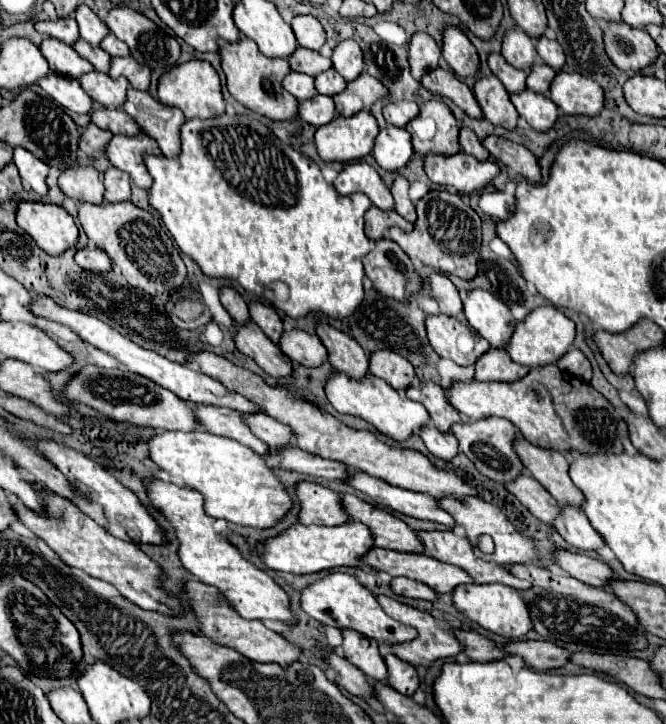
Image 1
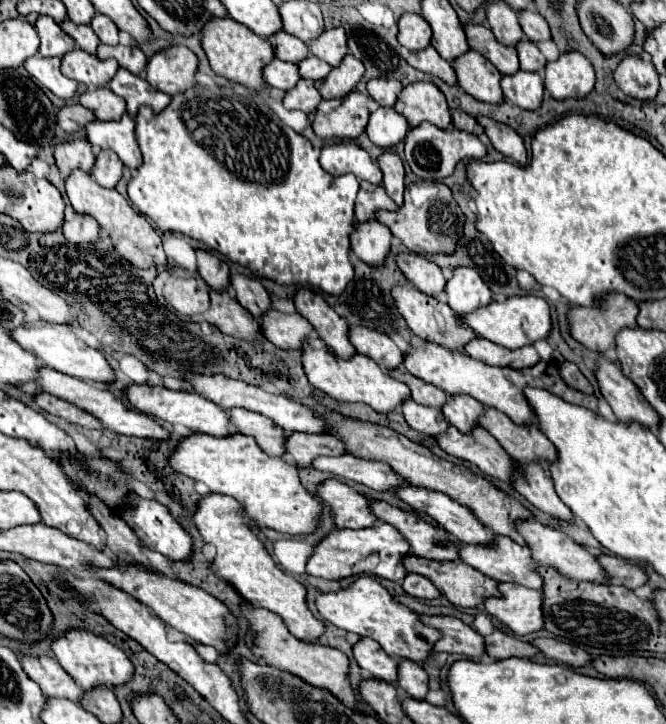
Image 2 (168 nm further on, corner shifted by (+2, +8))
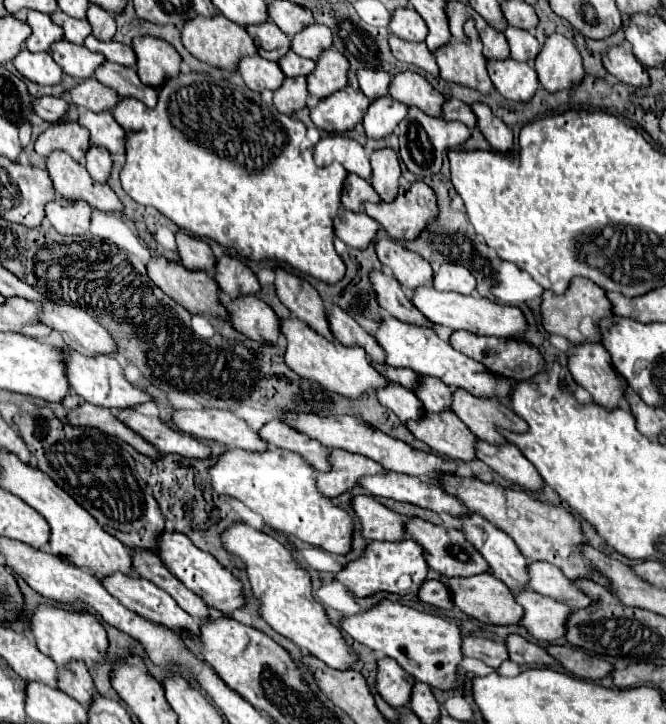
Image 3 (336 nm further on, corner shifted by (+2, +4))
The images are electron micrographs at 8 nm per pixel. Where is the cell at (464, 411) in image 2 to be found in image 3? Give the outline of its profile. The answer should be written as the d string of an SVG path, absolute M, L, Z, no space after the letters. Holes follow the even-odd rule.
M420 376L422 380L422 388L418 388L416 396L424 402L426 412L444 412L444 410L452 410L452 390L442 384L440 380L430 380Z

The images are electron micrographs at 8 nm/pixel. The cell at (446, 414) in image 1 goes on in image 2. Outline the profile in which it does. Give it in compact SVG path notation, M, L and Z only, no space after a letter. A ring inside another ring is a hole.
M394 368L394 370L388 370L388 374L400 382L404 382L408 388L410 388L410 394L412 398L418 402L418 404L424 404L424 406L436 406L436 408L442 408L442 404L446 402L446 394L440 390L440 388L434 388L432 384L426 384L424 380L418 380L416 376L412 376L410 372L404 372L400 368Z

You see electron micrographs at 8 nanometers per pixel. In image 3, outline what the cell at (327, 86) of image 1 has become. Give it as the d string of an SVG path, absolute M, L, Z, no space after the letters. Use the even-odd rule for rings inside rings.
M288 52L278 64L286 76L308 76L316 68L314 60L306 60L294 52Z

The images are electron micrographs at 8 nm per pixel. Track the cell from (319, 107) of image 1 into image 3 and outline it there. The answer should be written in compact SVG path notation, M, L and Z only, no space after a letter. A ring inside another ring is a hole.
M286 78L284 84L274 92L274 106L282 114L294 114L302 108L306 108L308 102L308 88L306 88L306 78Z

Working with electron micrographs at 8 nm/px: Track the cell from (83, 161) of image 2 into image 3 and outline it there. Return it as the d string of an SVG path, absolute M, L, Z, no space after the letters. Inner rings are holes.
M60 122L56 126L50 126L46 132L38 136L34 146L34 150L42 158L48 158L54 150L62 150L80 164L84 164L88 148L90 148L90 136L86 128L82 128L76 122Z

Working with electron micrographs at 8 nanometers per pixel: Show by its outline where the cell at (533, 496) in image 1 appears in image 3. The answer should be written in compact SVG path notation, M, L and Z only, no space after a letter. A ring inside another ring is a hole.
M454 412L428 414L422 420L408 424L408 430L432 450L450 460L472 462L476 460L478 438L466 428L466 424Z

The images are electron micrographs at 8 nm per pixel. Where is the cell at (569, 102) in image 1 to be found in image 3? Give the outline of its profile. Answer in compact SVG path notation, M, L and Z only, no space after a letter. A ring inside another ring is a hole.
M558 34L548 36L542 46L536 58L536 72L540 84L552 94L578 86L586 76L580 52L570 40Z

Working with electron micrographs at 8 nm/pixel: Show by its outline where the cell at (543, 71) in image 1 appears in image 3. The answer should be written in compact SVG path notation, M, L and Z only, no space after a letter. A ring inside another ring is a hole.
M508 26L504 32L508 44L510 44L510 56L518 62L534 62L536 56L540 54L540 44L534 38L534 34L520 30L520 28L512 28Z

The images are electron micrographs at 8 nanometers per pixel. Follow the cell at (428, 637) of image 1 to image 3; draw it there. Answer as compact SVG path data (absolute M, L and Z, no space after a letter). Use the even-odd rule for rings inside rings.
M464 636L462 638L462 654L470 658L478 658L490 668L498 668L504 660L508 660L508 650L504 644L498 644L480 636Z

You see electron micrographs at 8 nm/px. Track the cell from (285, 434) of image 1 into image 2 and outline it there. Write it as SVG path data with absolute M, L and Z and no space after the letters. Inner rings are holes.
M294 432L288 440L288 452L294 456L294 462L300 468L312 466L312 460L318 456L342 456L348 454L342 440L328 434L306 434Z

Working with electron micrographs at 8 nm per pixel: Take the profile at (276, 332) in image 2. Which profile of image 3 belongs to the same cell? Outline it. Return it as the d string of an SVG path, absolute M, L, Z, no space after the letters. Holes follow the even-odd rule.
M242 296L242 300L228 300L224 304L230 308L232 326L244 336L266 344L278 344L282 338L280 318L260 298Z

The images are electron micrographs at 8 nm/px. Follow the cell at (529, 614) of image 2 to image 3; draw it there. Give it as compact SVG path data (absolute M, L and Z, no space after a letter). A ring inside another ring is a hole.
M520 590L514 594L514 598L524 608L520 626L524 626L534 638L552 642L564 636L564 622L570 606L538 596L532 590Z

